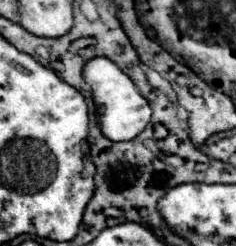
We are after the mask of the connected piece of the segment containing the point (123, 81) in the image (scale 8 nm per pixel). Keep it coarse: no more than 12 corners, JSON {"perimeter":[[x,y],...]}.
{"perimeter":[[110,59],[84,65],[100,129],[136,139],[152,107]]}

